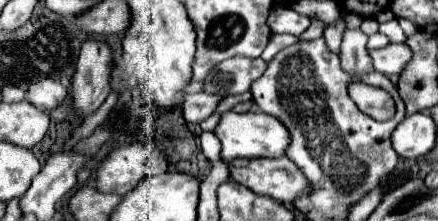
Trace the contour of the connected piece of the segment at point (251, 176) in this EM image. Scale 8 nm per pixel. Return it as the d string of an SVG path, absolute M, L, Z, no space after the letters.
M288 157L274 159L232 159L228 163L230 179L248 187L256 195L268 195L290 205L296 195L308 191L300 169Z

